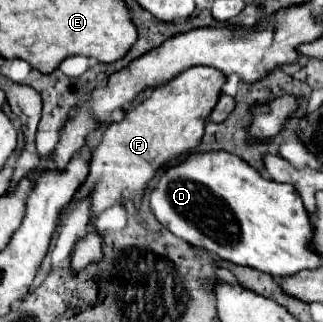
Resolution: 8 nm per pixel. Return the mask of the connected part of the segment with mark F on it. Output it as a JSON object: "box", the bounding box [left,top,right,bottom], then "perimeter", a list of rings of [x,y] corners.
{"box":[57,67,225,273],"perimeter":[[[191,67],[183,73],[179,73],[175,79],[167,81],[165,85],[155,87],[153,91],[147,93],[147,97],[133,105],[129,111],[125,111],[123,119],[117,123],[111,123],[103,131],[101,143],[91,151],[91,161],[89,161],[89,175],[83,183],[83,187],[77,189],[73,201],[63,209],[59,217],[57,231],[61,229],[63,219],[67,217],[69,209],[75,205],[79,197],[87,197],[91,201],[91,227],[89,231],[75,241],[71,257],[69,257],[69,269],[71,273],[79,273],[85,269],[89,263],[99,263],[103,261],[103,237],[99,235],[95,227],[95,219],[111,205],[125,205],[131,203],[135,209],[141,207],[143,193],[149,185],[149,181],[155,177],[155,173],[169,163],[175,157],[181,157],[187,151],[195,151],[201,143],[203,129],[205,129],[205,119],[209,117],[211,109],[215,107],[219,95],[221,95],[221,85],[225,83],[225,77],[211,67]]]}

